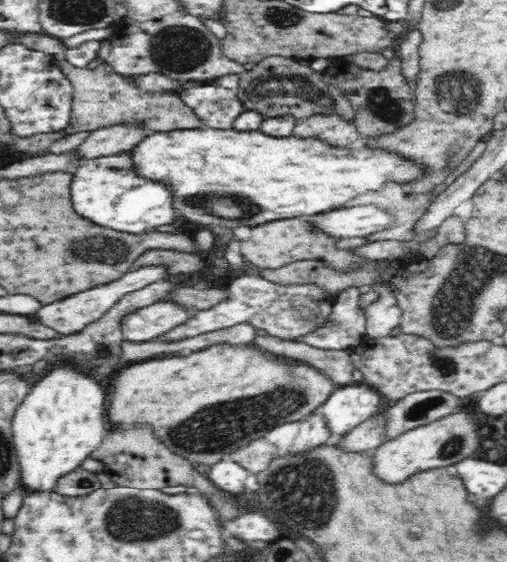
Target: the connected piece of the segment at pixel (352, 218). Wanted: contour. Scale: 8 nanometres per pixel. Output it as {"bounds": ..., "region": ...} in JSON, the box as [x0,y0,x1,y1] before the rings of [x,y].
{"bounds":[314,205,394,240],"region":[[[366,205],[320,213],[314,222],[318,229],[340,240],[346,237],[363,238],[376,231],[382,231],[386,227],[391,227],[394,219],[392,215],[384,213],[382,209],[376,209],[374,205]]]}

